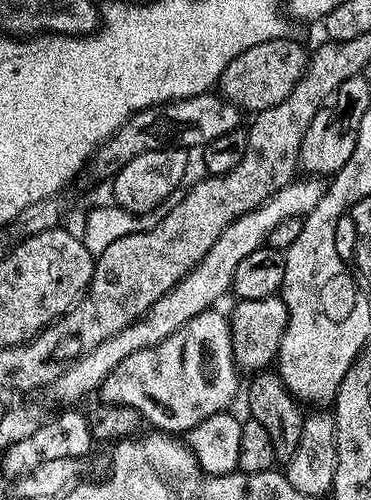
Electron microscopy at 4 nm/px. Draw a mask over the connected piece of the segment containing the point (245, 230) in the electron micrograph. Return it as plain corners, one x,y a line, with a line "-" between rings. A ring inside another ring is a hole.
317,177
309,180
294,180
272,195
263,205
256,207
254,211
248,211
243,217
227,227
219,235
219,240
208,250
208,253
184,276
175,287
164,294
151,309
141,316
140,320
133,322
127,329
121,330
115,337
108,338
97,346
95,353
87,357
85,361
68,364
61,375
50,383
45,394
48,399
59,405
58,407
71,407
80,403
81,399
93,394
100,388
107,373
111,373
121,361
144,348
151,348
161,343
171,333
175,333
186,324
191,317
197,316
203,311
210,310
217,305
217,301
230,292
233,285
234,273
244,257
253,253
255,249
264,246
269,235
287,219
304,218
315,209
322,199
324,182
-
309,182
309,184
307,183

